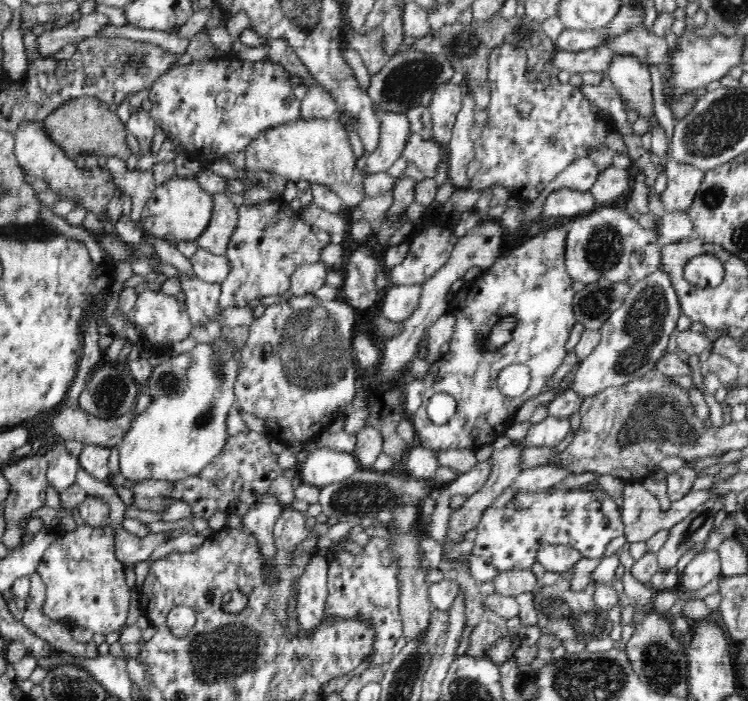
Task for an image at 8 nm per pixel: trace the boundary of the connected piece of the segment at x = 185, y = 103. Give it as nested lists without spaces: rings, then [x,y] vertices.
[[[220,57],[217,60],[212,58],[200,62],[187,59],[170,67],[152,84],[148,93],[152,107],[149,114],[157,123],[156,127],[161,126],[165,136],[174,134],[188,154],[212,152],[222,157],[231,152],[243,152],[243,148],[254,137],[263,133],[263,130],[301,119],[301,101],[294,97],[290,77],[291,74],[284,70],[282,65],[265,58],[256,62],[245,61],[242,58],[223,60]]]

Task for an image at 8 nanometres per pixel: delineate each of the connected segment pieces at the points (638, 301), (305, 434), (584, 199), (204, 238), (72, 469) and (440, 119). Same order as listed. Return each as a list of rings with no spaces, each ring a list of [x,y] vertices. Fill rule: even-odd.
[[[660,266],[650,276],[633,284],[624,297],[622,306],[609,314],[608,320],[600,329],[600,343],[581,362],[571,390],[586,399],[600,395],[609,387],[622,387],[652,371],[658,360],[666,354],[670,335],[675,334],[681,315],[678,295],[667,272]]]
[[[308,293],[304,296],[292,295],[287,301],[266,306],[262,316],[250,326],[250,336],[248,336],[246,345],[241,350],[242,356],[240,356],[240,364],[238,364],[240,370],[238,370],[238,378],[236,378],[236,384],[234,384],[236,405],[243,411],[254,414],[256,418],[264,420],[265,428],[285,444],[293,442],[306,444],[308,440],[315,439],[318,433],[328,430],[330,424],[335,418],[338,418],[338,410],[342,407],[351,406],[355,397],[358,365],[355,363],[352,345],[354,328],[356,328],[356,310],[353,306],[350,306],[347,302],[343,303],[337,300],[324,301],[316,297],[314,293]]]
[[[561,188],[546,193],[542,198],[542,216],[580,217],[598,207],[590,191]]]
[[[216,192],[212,194],[212,199],[212,218],[206,230],[195,241],[198,247],[205,248],[216,256],[224,256],[227,254],[230,236],[238,222],[238,207],[232,203],[228,194]]]
[[[57,437],[54,439],[54,446],[46,453],[48,456],[47,482],[55,490],[62,492],[75,482],[79,460],[66,450],[64,442]]]
[[[457,80],[440,84],[432,92],[432,100],[428,107],[433,123],[433,140],[447,143],[451,139],[453,127],[462,106],[463,91]]]

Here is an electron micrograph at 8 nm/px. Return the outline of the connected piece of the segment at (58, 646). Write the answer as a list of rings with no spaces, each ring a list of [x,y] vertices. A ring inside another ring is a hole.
[[[28,606],[23,611],[22,624],[38,635],[43,641],[55,648],[56,652],[66,652],[74,657],[94,658],[98,654],[98,645],[94,641],[82,643],[70,635],[71,626],[58,623],[42,614],[39,608]]]

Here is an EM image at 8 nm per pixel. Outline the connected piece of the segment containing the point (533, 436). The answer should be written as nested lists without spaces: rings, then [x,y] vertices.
[[[546,416],[542,422],[536,422],[528,429],[526,439],[530,446],[556,447],[569,431],[569,420]]]

